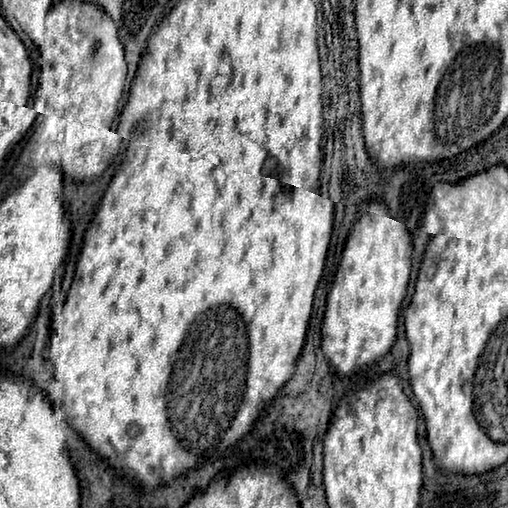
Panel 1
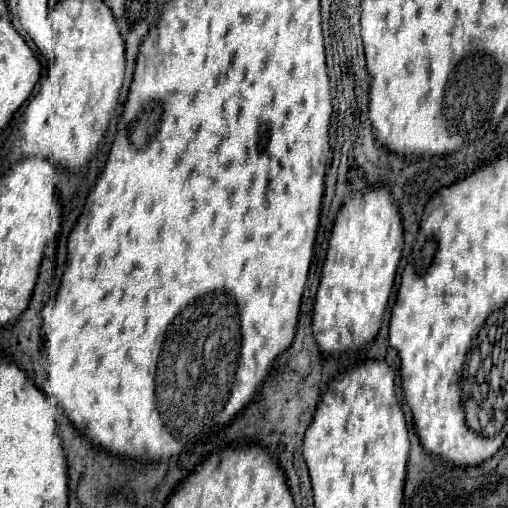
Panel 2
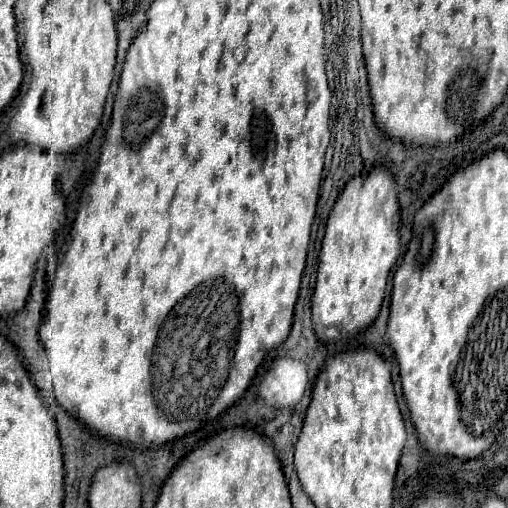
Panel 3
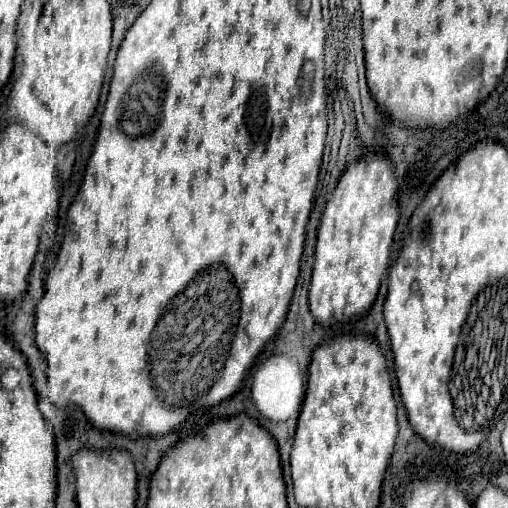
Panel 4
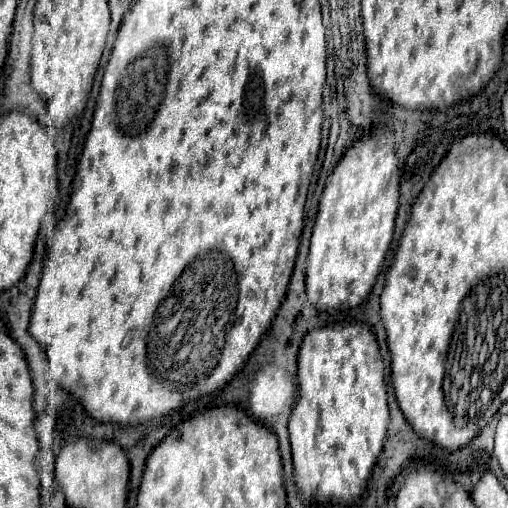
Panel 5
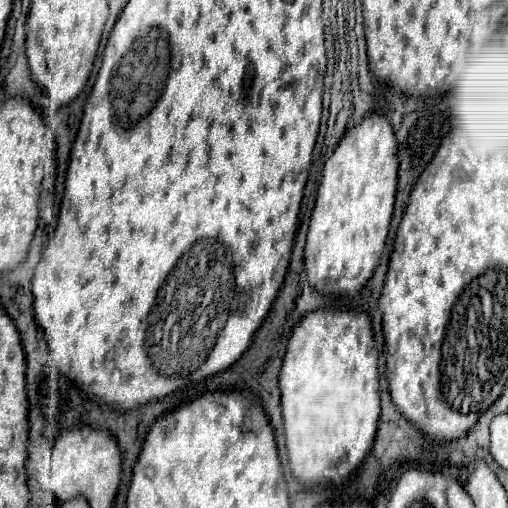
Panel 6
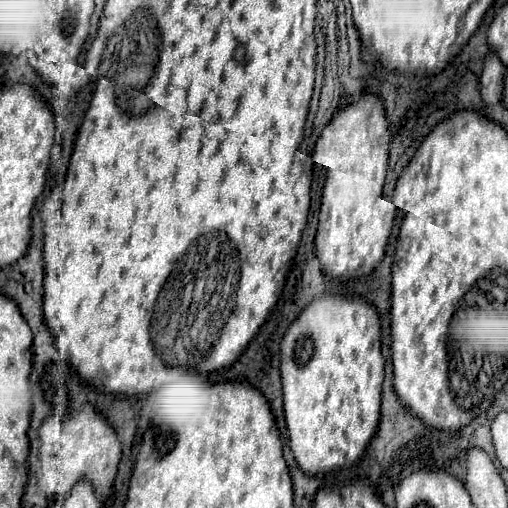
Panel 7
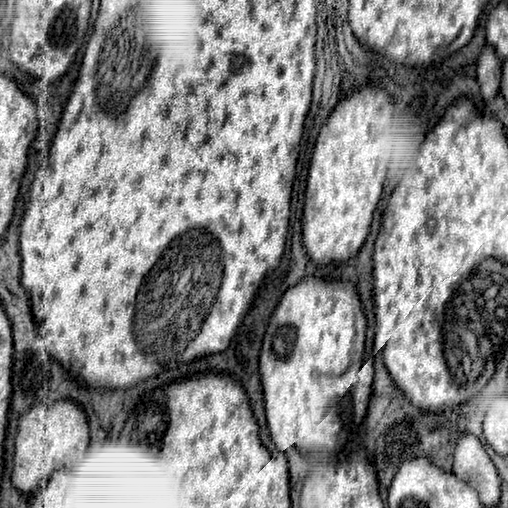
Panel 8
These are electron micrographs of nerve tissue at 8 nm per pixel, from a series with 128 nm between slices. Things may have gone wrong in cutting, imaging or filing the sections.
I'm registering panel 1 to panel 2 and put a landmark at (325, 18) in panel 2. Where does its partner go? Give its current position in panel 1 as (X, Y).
(317, 17)

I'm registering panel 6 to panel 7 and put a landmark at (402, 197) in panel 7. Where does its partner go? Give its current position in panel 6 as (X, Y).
(411, 200)

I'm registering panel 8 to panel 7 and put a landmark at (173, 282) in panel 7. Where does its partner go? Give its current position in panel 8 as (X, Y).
(158, 284)

